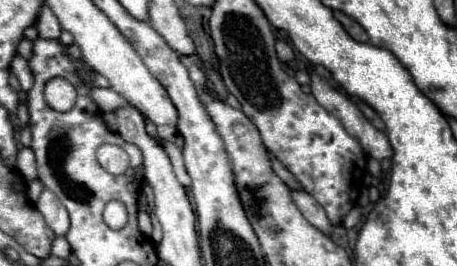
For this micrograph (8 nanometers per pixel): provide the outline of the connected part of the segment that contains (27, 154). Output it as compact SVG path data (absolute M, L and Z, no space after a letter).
M21 148L17 154L17 170L21 172L21 176L29 182L37 178L37 170L35 170L35 156L31 148Z

